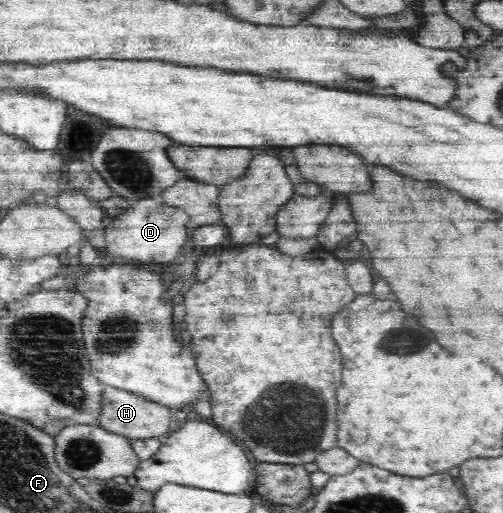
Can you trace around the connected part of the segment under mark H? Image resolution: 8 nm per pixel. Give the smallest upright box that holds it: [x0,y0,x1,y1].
[95,383,174,439]

